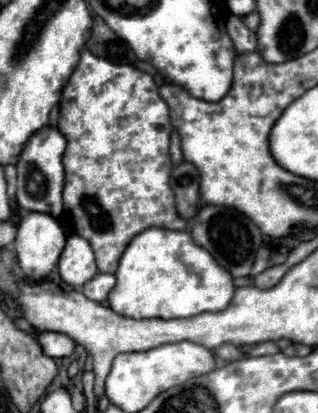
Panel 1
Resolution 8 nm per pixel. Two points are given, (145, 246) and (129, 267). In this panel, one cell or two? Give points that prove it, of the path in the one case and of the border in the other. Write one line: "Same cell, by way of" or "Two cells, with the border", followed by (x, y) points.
Same cell, by way of (134, 255)

